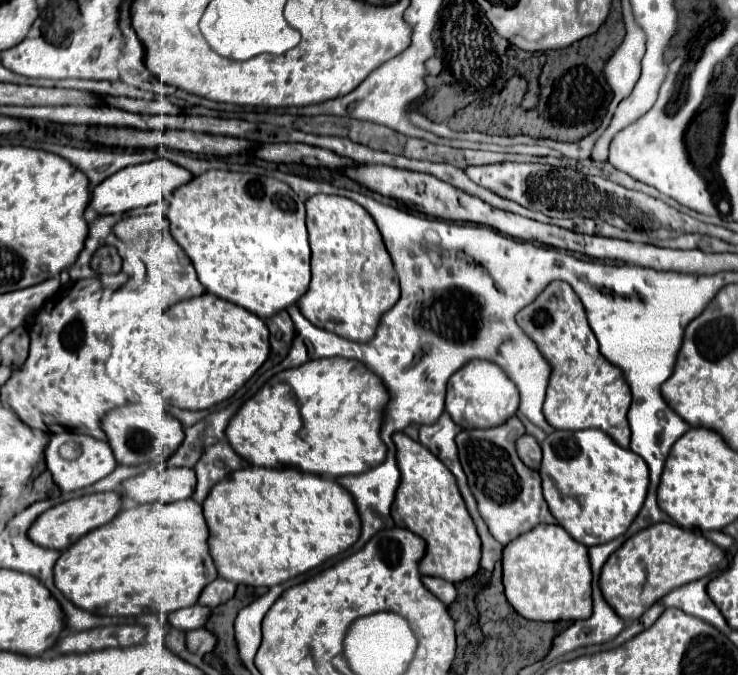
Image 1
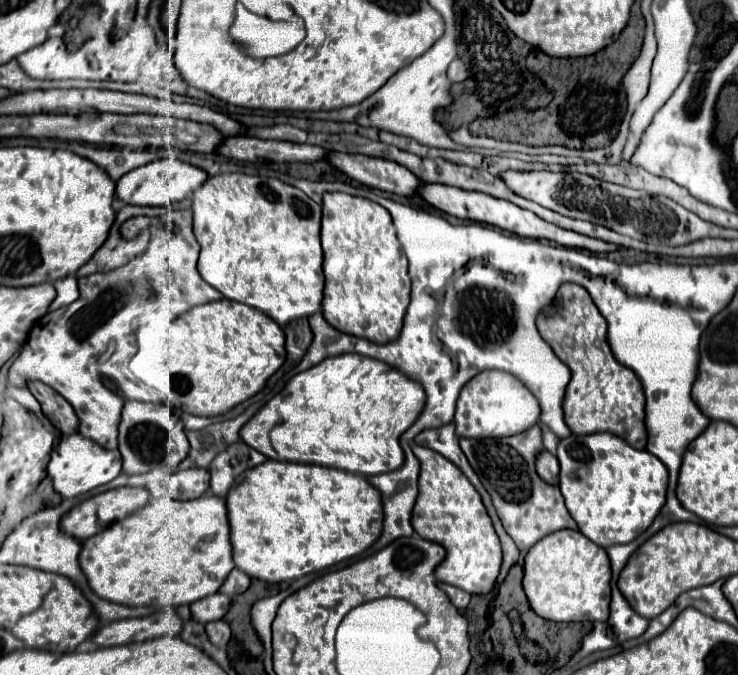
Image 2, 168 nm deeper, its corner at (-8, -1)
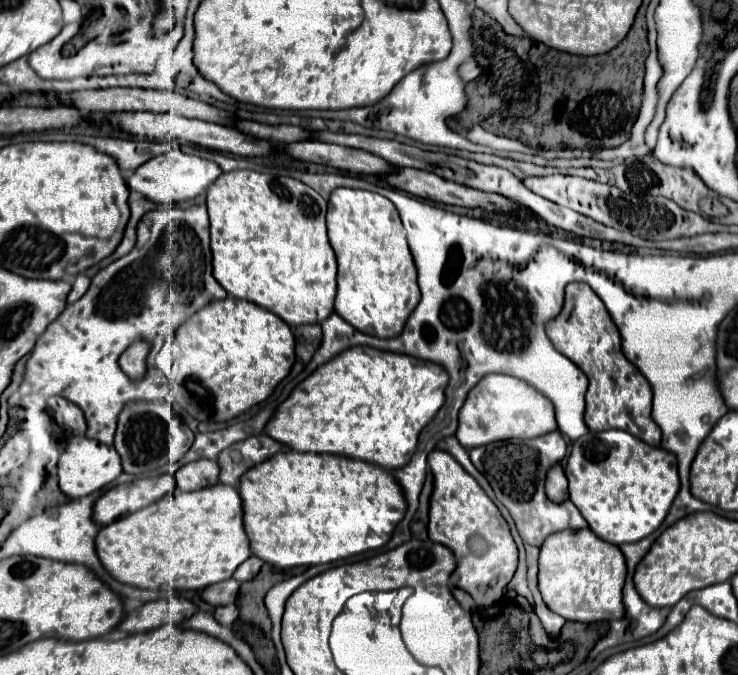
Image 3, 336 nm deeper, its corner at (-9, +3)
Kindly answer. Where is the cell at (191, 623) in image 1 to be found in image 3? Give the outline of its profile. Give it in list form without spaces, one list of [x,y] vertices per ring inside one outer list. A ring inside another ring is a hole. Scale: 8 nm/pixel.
[[[230,578],[230,580],[226,580],[226,584],[214,584],[214,588],[204,588],[200,596],[206,604],[218,608],[218,606],[232,604],[236,600],[238,588],[240,588],[240,584]]]

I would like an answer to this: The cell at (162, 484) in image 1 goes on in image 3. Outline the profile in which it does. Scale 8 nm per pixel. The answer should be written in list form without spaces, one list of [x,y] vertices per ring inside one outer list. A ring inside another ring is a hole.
[[[196,460],[182,466],[182,492],[194,492],[218,484],[218,464],[214,460]]]

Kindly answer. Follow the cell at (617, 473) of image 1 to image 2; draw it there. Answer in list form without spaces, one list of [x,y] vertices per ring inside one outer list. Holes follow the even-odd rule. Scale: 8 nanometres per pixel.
[[[599,432],[569,436],[559,442],[557,458],[561,464],[561,494],[579,530],[595,544],[627,544],[645,532],[665,504],[669,472],[665,464],[645,452],[631,448],[623,438]]]

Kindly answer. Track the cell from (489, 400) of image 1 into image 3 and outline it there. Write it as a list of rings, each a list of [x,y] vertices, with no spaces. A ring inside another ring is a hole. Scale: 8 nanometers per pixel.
[[[486,374],[470,392],[460,408],[460,424],[456,430],[458,442],[470,450],[506,438],[536,438],[556,430],[554,406],[536,388],[508,374]]]

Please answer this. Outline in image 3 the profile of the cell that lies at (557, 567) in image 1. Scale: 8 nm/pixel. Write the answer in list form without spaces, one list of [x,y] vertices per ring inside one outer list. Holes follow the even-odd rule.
[[[590,528],[554,532],[540,546],[538,588],[546,606],[574,622],[602,622],[622,618],[622,584],[626,562],[618,546],[600,540]]]

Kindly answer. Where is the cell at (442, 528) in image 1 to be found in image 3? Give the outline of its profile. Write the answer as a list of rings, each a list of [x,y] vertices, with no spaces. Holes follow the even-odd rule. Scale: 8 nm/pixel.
[[[432,450],[428,454],[428,464],[434,476],[428,512],[430,540],[448,546],[456,556],[456,568],[450,576],[450,584],[466,590],[478,606],[488,608],[502,598],[518,564],[518,550],[508,524],[478,482],[448,452]]]

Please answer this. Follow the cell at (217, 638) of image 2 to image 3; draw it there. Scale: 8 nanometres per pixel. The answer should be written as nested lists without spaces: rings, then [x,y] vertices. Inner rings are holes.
[[[234,604],[216,608],[216,610],[214,610],[214,618],[218,620],[218,624],[222,624],[222,626],[230,626],[230,624],[238,618],[238,608],[236,608]]]

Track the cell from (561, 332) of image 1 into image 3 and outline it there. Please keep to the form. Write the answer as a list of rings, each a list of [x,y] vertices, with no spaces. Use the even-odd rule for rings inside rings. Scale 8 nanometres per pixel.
[[[584,282],[566,286],[562,312],[546,324],[546,334],[560,354],[566,354],[590,380],[586,392],[584,422],[592,432],[618,428],[634,434],[650,446],[660,446],[660,428],[650,416],[652,388],[640,370],[626,360],[620,348],[620,334],[604,302]]]

